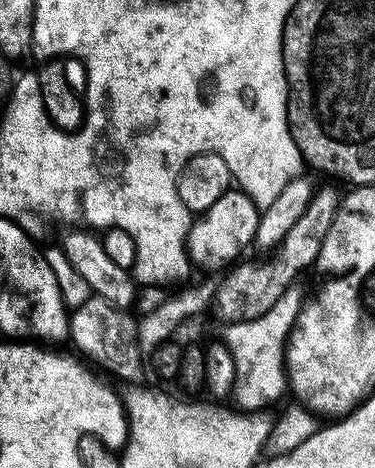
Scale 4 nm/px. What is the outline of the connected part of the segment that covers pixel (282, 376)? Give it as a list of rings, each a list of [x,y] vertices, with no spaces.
[[[300,285],[288,286],[255,320],[246,322],[234,322],[226,325],[225,339],[223,345],[229,350],[234,358],[234,382],[231,391],[231,398],[234,398],[236,405],[245,412],[261,412],[272,402],[277,402],[281,398],[281,393],[287,390],[287,371],[285,369],[285,348],[289,340],[289,333],[297,324],[297,318],[301,314],[303,305],[303,293]]]

